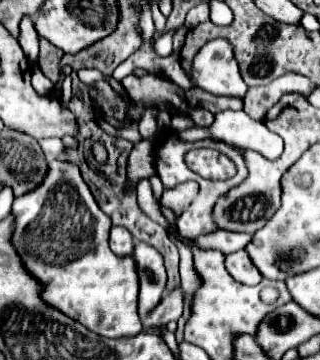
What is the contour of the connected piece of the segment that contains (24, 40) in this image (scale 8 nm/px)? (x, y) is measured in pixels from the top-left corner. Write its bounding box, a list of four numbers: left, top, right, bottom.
[19,17,39,65]

